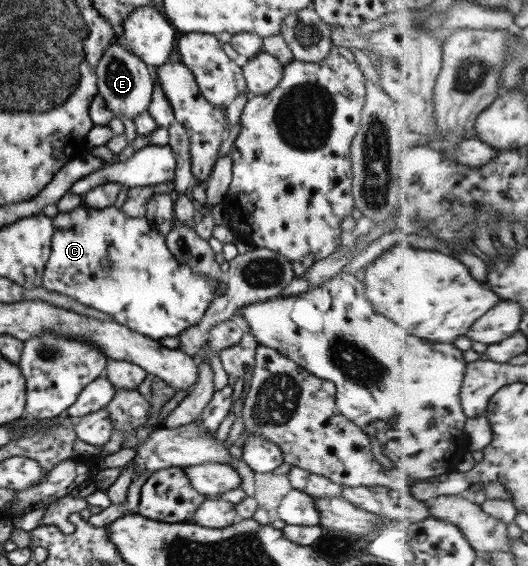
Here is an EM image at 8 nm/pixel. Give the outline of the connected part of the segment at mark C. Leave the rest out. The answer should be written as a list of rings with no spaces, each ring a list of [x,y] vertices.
[[[81,205],[69,211],[58,212],[52,218],[52,225],[54,231],[51,235],[50,253],[42,272],[42,287],[69,296],[79,304],[95,308],[103,314],[109,314],[115,322],[153,340],[178,335],[197,324],[208,304],[226,290],[225,281],[218,284],[200,272],[193,272],[188,266],[179,264],[171,256],[156,224],[145,217],[125,216],[123,211],[113,205],[101,209]]]

